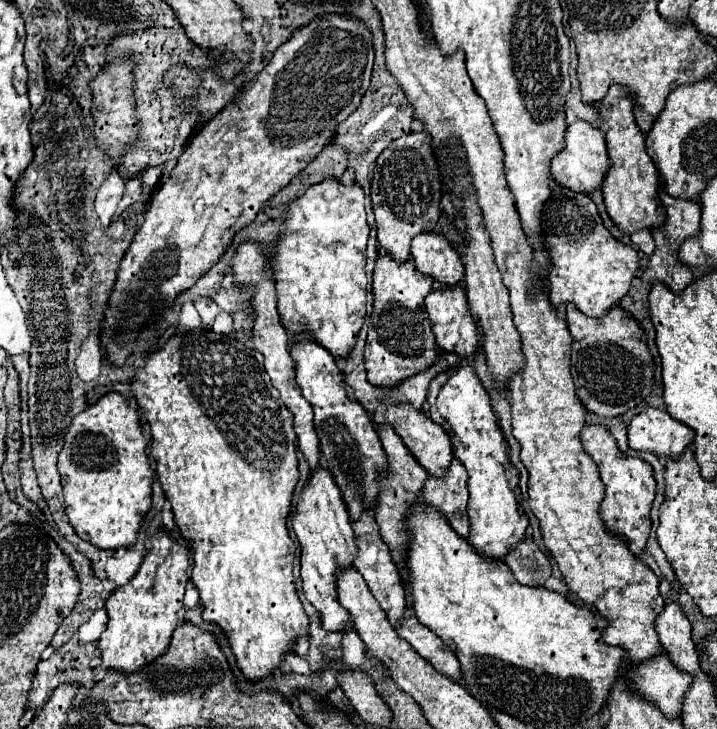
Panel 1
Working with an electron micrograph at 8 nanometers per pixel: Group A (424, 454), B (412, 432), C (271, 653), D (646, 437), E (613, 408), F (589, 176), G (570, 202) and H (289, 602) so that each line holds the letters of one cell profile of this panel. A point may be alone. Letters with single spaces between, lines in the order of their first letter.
A B
C H
D
E
F
G

